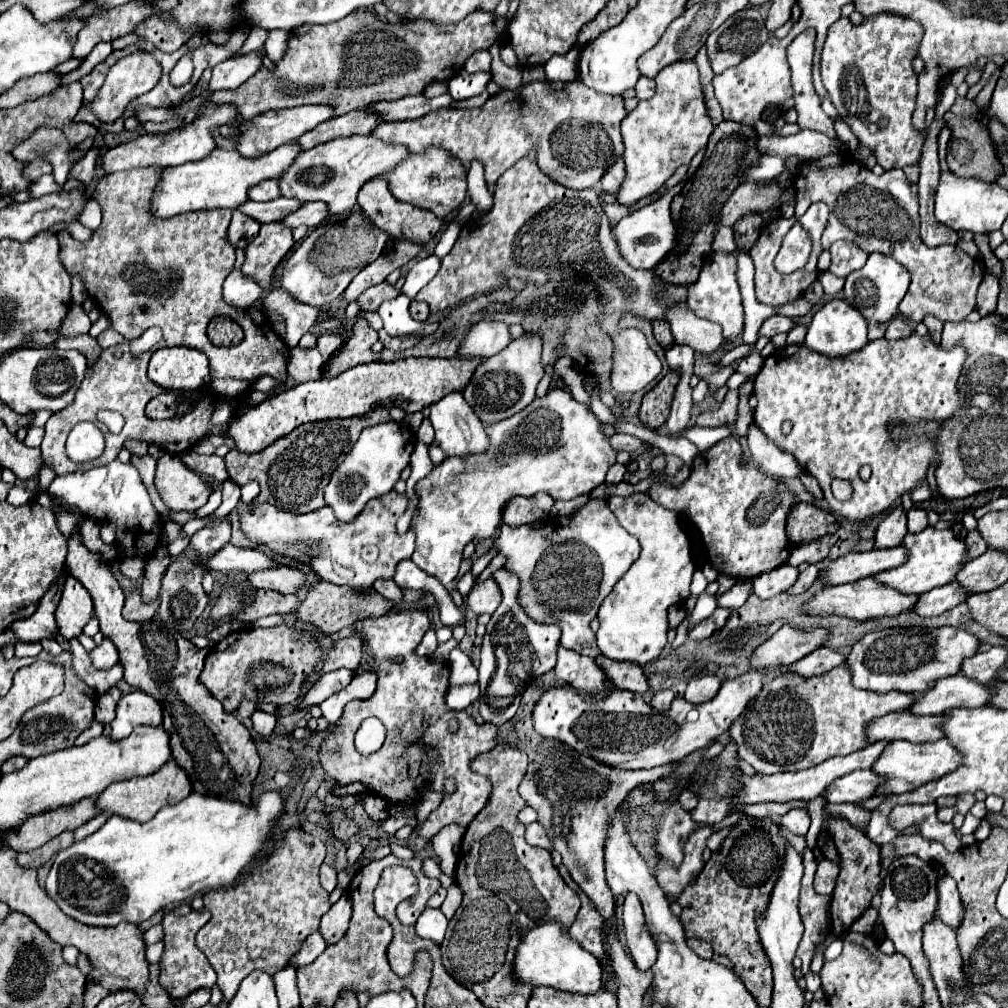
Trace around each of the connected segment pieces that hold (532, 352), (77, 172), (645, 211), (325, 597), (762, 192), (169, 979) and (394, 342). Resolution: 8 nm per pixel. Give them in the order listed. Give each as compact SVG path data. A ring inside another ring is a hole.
M523 332L523 336L511 340L511 344L503 352L483 360L477 366L471 382L463 390L463 396L485 426L521 412L535 400L535 388L545 374L541 366L541 350L541 336L533 332Z
M91 148L87 154L85 154L85 158L83 160L79 160L73 168L71 168L71 174L69 174L69 178L75 178L75 180L79 180L79 182L83 182L85 186L87 184L91 184L91 180L93 180L93 174L95 174L95 164L97 164L97 154L99 154L101 150L99 148Z
M699 151L692 159L686 178L682 183L669 189L669 191L659 198L657 202L649 204L649 206L643 206L641 210L633 212L631 216L623 218L615 228L613 228L613 234L617 238L617 244L619 244L619 250L623 254L623 258L633 266L633 268L643 268L643 270L653 270L653 266L657 266L657 262L661 262L669 250L673 250L673 246L677 246L677 228L675 228L675 222L671 218L671 212L669 212L669 204L673 200L673 196L676 196L681 192L685 183L693 177L697 168L703 161L705 151Z
M317 582L309 588L305 600L297 606L295 616L297 620L319 628L323 634L335 634L343 628L349 628L353 622L361 618L373 618L373 616L387 614L391 608L395 608L395 604L385 600L375 590L349 590L349 586L333 586L329 582Z
M745 182L737 186L733 196L729 196L725 206L721 208L717 226L733 226L741 218L741 214L743 216L749 212L763 214L779 204L779 196L781 188L777 184L763 186L761 182Z
M193 910L187 916L177 916L173 912L169 912L163 918L163 930L165 930L165 954L161 956L161 974L159 974L159 982L163 986L163 990L167 990L171 994L173 1000L183 1000L187 998L189 992L197 990L197 988L207 988L215 984L215 970L211 968L211 964L207 962L205 954L195 946L195 934L201 926L205 926L209 922L211 914L209 910Z
M379 330L379 340L385 344L385 348L389 350L395 350L395 352L403 352L403 350L409 350L413 346L417 346L417 338L407 338L407 340L399 340L399 338L393 338L389 336L385 330Z

